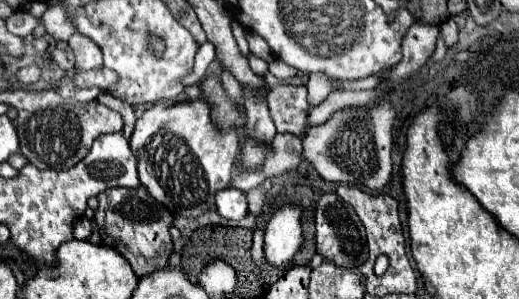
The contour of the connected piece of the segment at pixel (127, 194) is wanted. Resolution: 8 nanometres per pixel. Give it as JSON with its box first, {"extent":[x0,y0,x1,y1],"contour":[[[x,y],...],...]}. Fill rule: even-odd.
{"extent":[94,188,174,278],"contour":[[[110,188],[106,192],[100,192],[94,218],[104,224],[102,244],[118,250],[138,278],[152,274],[154,270],[162,270],[168,264],[168,258],[174,252],[170,236],[174,216],[164,204],[158,204],[158,200],[154,200],[146,188]]]}

